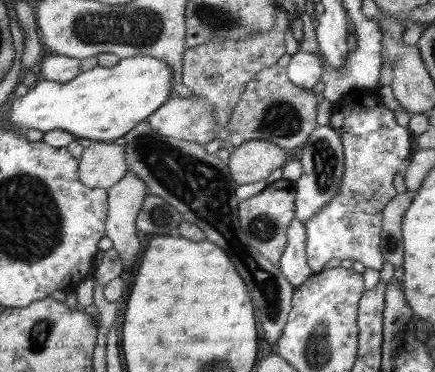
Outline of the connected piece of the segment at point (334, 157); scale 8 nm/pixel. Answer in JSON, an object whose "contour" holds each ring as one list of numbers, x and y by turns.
{"contour":[[316,124,315,130,301,145,299,157,302,173,294,183,296,195,296,217,303,223,310,221,337,194,344,173,344,156,340,133,331,125]]}

